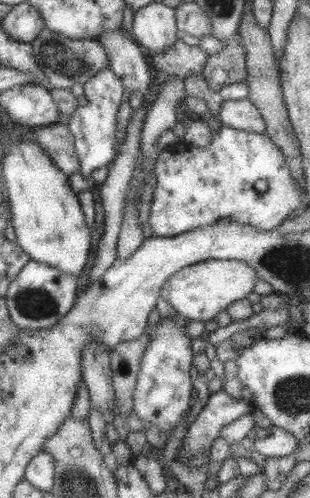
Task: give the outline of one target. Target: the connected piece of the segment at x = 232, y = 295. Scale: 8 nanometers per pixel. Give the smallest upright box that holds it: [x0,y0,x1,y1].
[158,260,256,322]

